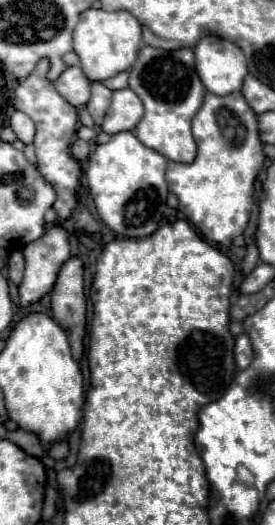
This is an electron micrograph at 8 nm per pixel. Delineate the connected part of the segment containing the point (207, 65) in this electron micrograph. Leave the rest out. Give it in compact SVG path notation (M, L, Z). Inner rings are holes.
M206 36L194 48L196 72L204 88L212 94L224 96L242 88L242 80L248 74L244 52L218 36Z

